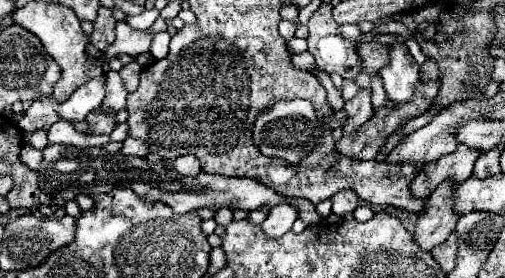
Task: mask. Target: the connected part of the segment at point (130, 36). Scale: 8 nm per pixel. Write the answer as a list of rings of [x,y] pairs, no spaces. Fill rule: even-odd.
[[[117,23],[117,39],[115,43],[105,51],[103,59],[97,59],[99,63],[107,63],[117,55],[141,55],[149,51],[153,35],[149,31],[135,31],[127,23]]]

